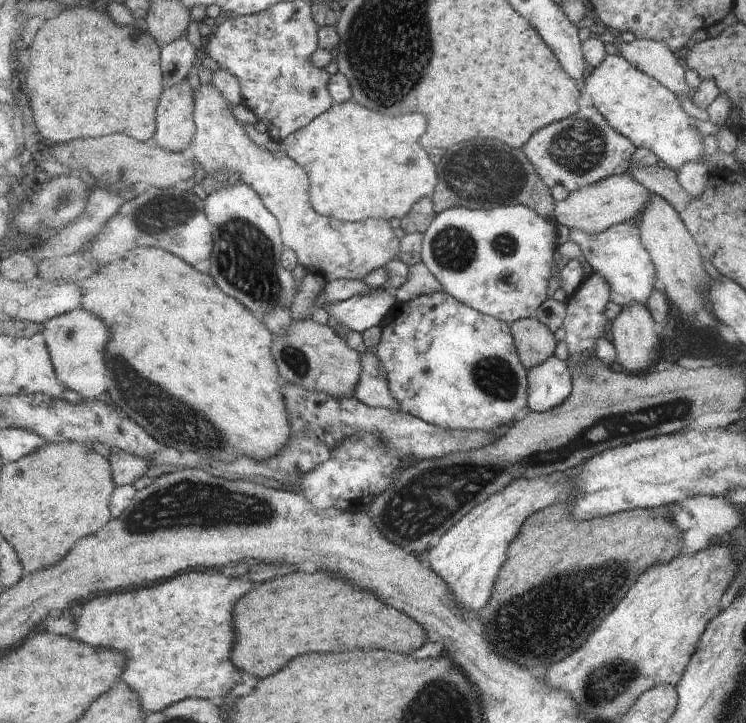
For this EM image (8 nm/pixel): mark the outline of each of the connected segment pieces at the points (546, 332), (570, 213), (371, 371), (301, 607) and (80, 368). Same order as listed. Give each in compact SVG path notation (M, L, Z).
M525 318L514 322L512 333L516 338L518 354L529 369L543 364L555 356L557 340L548 326L537 318Z
M631 174L613 175L584 189L571 192L567 198L554 204L555 217L558 224L570 230L583 230L589 234L601 234L612 226L632 222L644 210L649 201L651 191L635 179Z
M371 352L361 353L363 374L357 382L355 397L362 403L373 408L389 408L401 410L401 404L391 396L388 377L379 374L380 359Z
M323 572L315 574L291 574L285 578L271 580L267 584L257 586L249 592L241 602L237 602L237 650L233 650L233 662L241 666L247 674L265 678L277 674L289 660L301 654L321 654L321 652L351 652L351 650L367 650L367 648L381 648L393 650L401 654L409 654L415 648L425 644L423 628L409 616L401 614L399 610L387 606L385 602L377 600L369 592L353 590L347 582L333 578Z
M81 309L52 318L42 324L42 327L41 332L45 337L59 382L81 394L84 399L97 399L103 396L109 390L109 376L105 362L105 350L111 340L109 326L93 312Z

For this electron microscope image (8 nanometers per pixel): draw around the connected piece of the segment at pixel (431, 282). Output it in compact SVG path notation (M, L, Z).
M425 263L411 266L410 271L411 278L407 280L407 284L403 284L403 286L394 290L394 296L397 300L409 302L427 294L445 293L445 288L441 286L441 282L433 276L431 270L425 266Z

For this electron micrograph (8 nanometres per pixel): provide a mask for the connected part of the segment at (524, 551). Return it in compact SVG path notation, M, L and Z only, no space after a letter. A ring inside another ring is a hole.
M571 495L528 518L519 536L509 546L508 561L493 587L489 604L479 613L489 630L489 642L497 646L497 654L505 654L505 658L513 658L513 662L521 666L547 668L579 650L625 598L637 578L651 566L677 556L683 545L683 532L673 525L672 515L666 507L661 513L654 509L637 509L580 520L573 516L573 506L577 506L577 502Z

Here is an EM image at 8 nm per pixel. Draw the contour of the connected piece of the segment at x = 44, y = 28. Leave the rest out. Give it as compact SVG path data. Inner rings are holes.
M75 5L66 8L53 17L38 29L33 44L31 45L31 56L33 56L33 66L29 70L29 90L31 90L31 102L33 102L33 110L35 110L35 118L33 120L33 128L39 130L45 138L55 142L55 144L65 144L77 138L101 138L107 134L115 134L115 132L125 132L143 142L152 143L157 130L157 111L161 106L161 97L165 94L165 71L162 66L162 47L161 42L157 42L156 38L145 28L140 28L135 24L127 26L117 24L113 18L109 16L107 11L101 12L97 8L91 6L82 7Z

